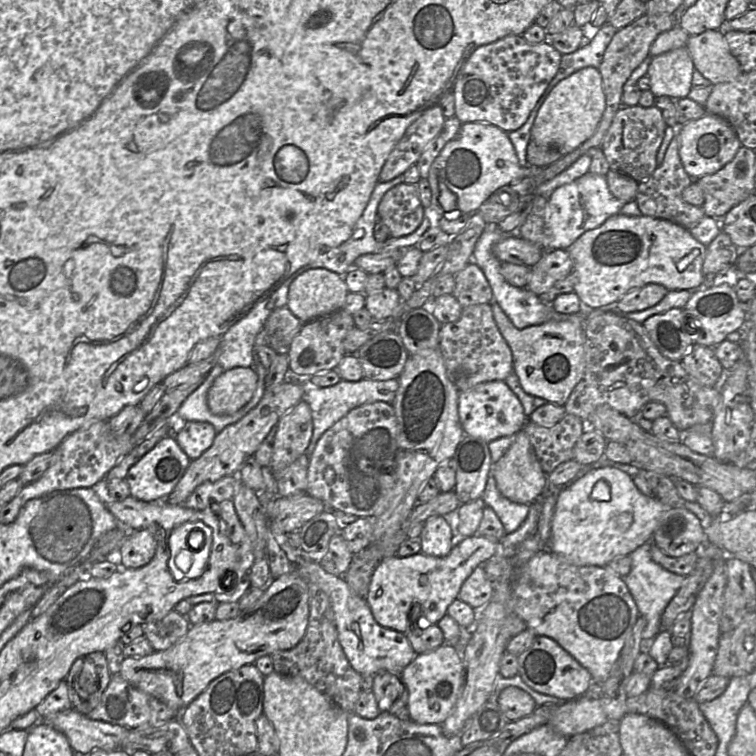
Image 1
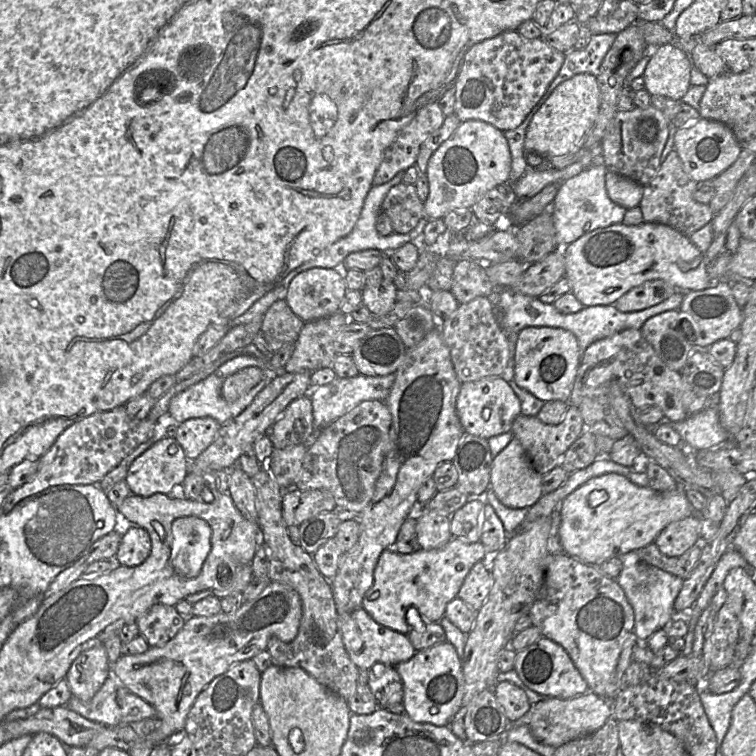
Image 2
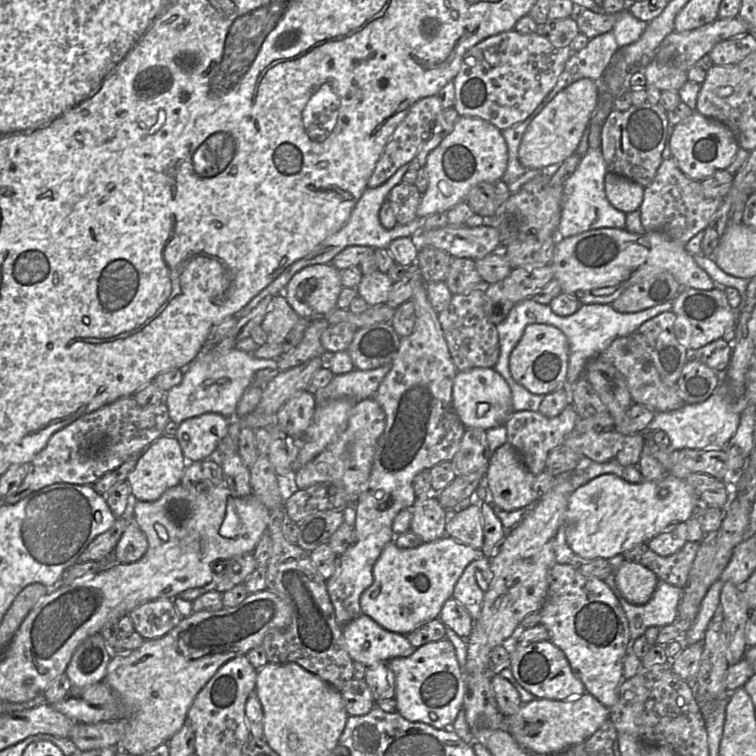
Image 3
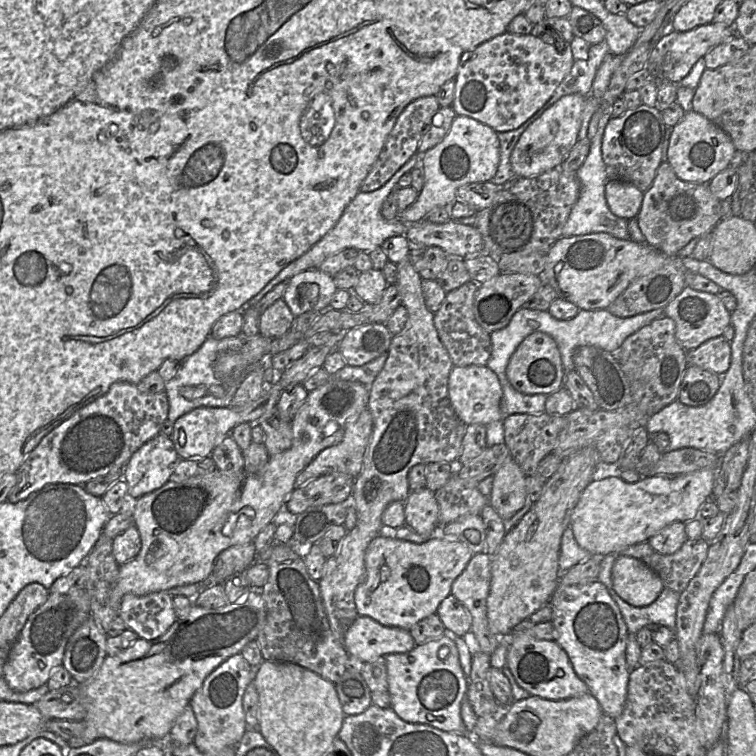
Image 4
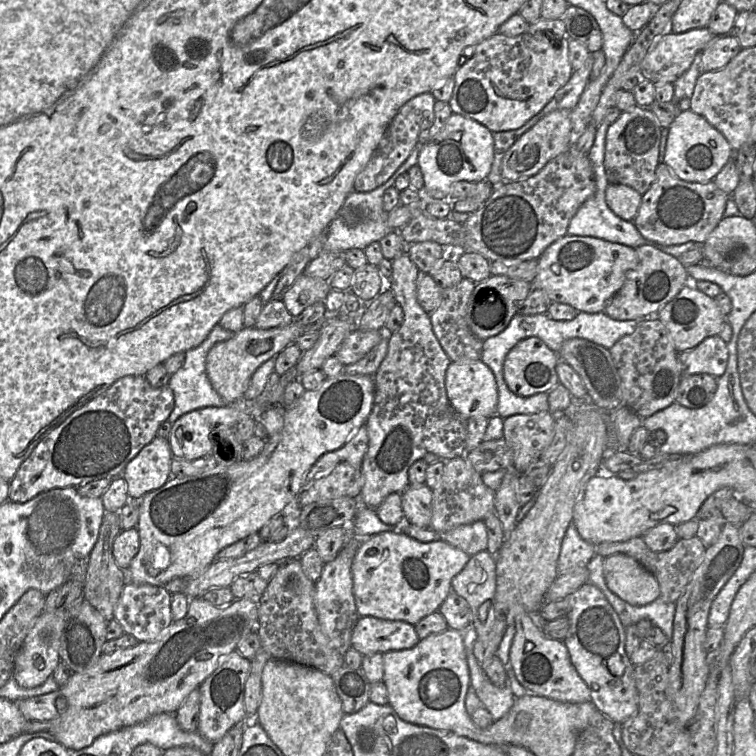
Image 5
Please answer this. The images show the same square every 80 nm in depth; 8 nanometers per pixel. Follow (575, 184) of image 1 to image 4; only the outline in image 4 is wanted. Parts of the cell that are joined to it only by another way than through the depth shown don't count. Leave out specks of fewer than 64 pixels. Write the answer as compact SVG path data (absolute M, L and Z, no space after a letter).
M611 109L609 112L604 112L602 114L596 135L591 139L589 153L583 164L576 171L576 176L580 183L580 193L578 200L572 207L569 217L563 227L563 237L603 232L621 240L630 239L627 229L628 220L614 215L610 211L605 198L605 184L608 181L608 177L602 157L602 140L606 125L611 118Z

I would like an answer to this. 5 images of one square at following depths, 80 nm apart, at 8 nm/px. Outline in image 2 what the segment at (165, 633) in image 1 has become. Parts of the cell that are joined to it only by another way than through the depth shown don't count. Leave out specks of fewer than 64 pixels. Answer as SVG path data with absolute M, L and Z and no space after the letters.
M163 604L154 605L136 620L140 635L150 647L164 646L176 636L185 622L175 606Z

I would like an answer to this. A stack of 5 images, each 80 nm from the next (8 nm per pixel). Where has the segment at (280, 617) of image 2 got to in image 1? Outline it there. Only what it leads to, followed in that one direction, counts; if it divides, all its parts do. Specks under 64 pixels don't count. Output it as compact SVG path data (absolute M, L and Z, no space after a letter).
M284 574L276 579L271 579L264 588L265 590L263 595L255 602L255 604L248 609L240 611L238 616L236 616L235 618L222 621L214 619L211 622L206 622L196 625L190 624L190 628L187 634L178 642L176 642L174 645L172 645L170 648L161 651L154 651L152 654L143 657L133 657L133 656L125 657L121 664L120 673L117 675L123 677L128 683L130 683L135 688L159 699L160 701L165 703L167 706L169 706L176 712L182 712L197 696L199 696L208 687L211 681L213 681L220 675L230 670L238 669L246 664L254 664L254 662L261 656L271 655L275 651L279 650L292 649L301 641L301 639L305 635L308 626L308 619L309 619L308 583L306 582L305 579L296 574Z

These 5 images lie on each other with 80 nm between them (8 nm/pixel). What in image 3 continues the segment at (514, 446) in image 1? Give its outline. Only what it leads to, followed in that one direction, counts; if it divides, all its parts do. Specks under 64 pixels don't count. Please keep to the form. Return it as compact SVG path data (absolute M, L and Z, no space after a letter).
M506 442L491 454L486 483L499 508L514 511L535 503L534 479L511 444Z

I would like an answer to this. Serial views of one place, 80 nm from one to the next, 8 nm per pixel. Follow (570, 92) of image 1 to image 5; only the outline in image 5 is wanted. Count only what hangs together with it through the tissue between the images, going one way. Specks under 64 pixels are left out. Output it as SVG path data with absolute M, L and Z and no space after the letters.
M554 110L526 131L505 153L501 175L503 182L525 180L536 175L552 159L569 149L573 143L571 111Z

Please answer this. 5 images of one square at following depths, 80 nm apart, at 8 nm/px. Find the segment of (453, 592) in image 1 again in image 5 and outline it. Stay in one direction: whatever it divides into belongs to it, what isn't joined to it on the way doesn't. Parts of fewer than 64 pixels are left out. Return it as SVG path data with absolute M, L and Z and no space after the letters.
M399 531L382 532L364 539L351 566L353 595L360 617L371 616L387 621L406 622L415 626L422 618L438 611L451 592L451 581L471 556L440 538L429 543L419 542Z

